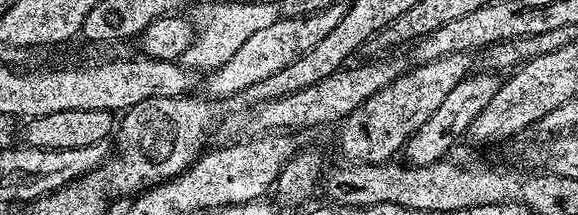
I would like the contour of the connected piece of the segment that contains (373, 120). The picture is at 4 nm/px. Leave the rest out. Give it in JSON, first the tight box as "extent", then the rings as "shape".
{"extent":[342,51,471,163],"shape":[[[465,51],[452,53],[448,57],[440,57],[436,61],[421,63],[403,72],[390,87],[380,89],[380,93],[372,93],[364,105],[360,105],[347,115],[342,127],[342,151],[347,160],[360,163],[388,163],[394,155],[405,148],[411,135],[440,109],[444,97],[448,97],[454,86],[460,85],[466,76],[471,74],[471,56]]]}

